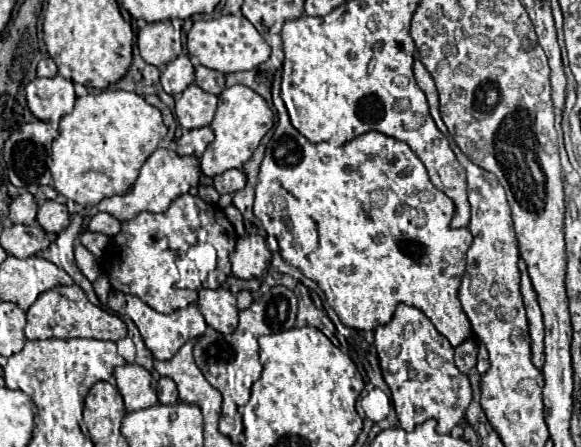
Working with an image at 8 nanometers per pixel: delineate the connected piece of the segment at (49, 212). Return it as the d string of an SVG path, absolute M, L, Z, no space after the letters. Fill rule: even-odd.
M46 201L40 209L38 209L38 223L46 233L62 233L68 223L70 223L70 215L66 205L56 203L56 201Z

